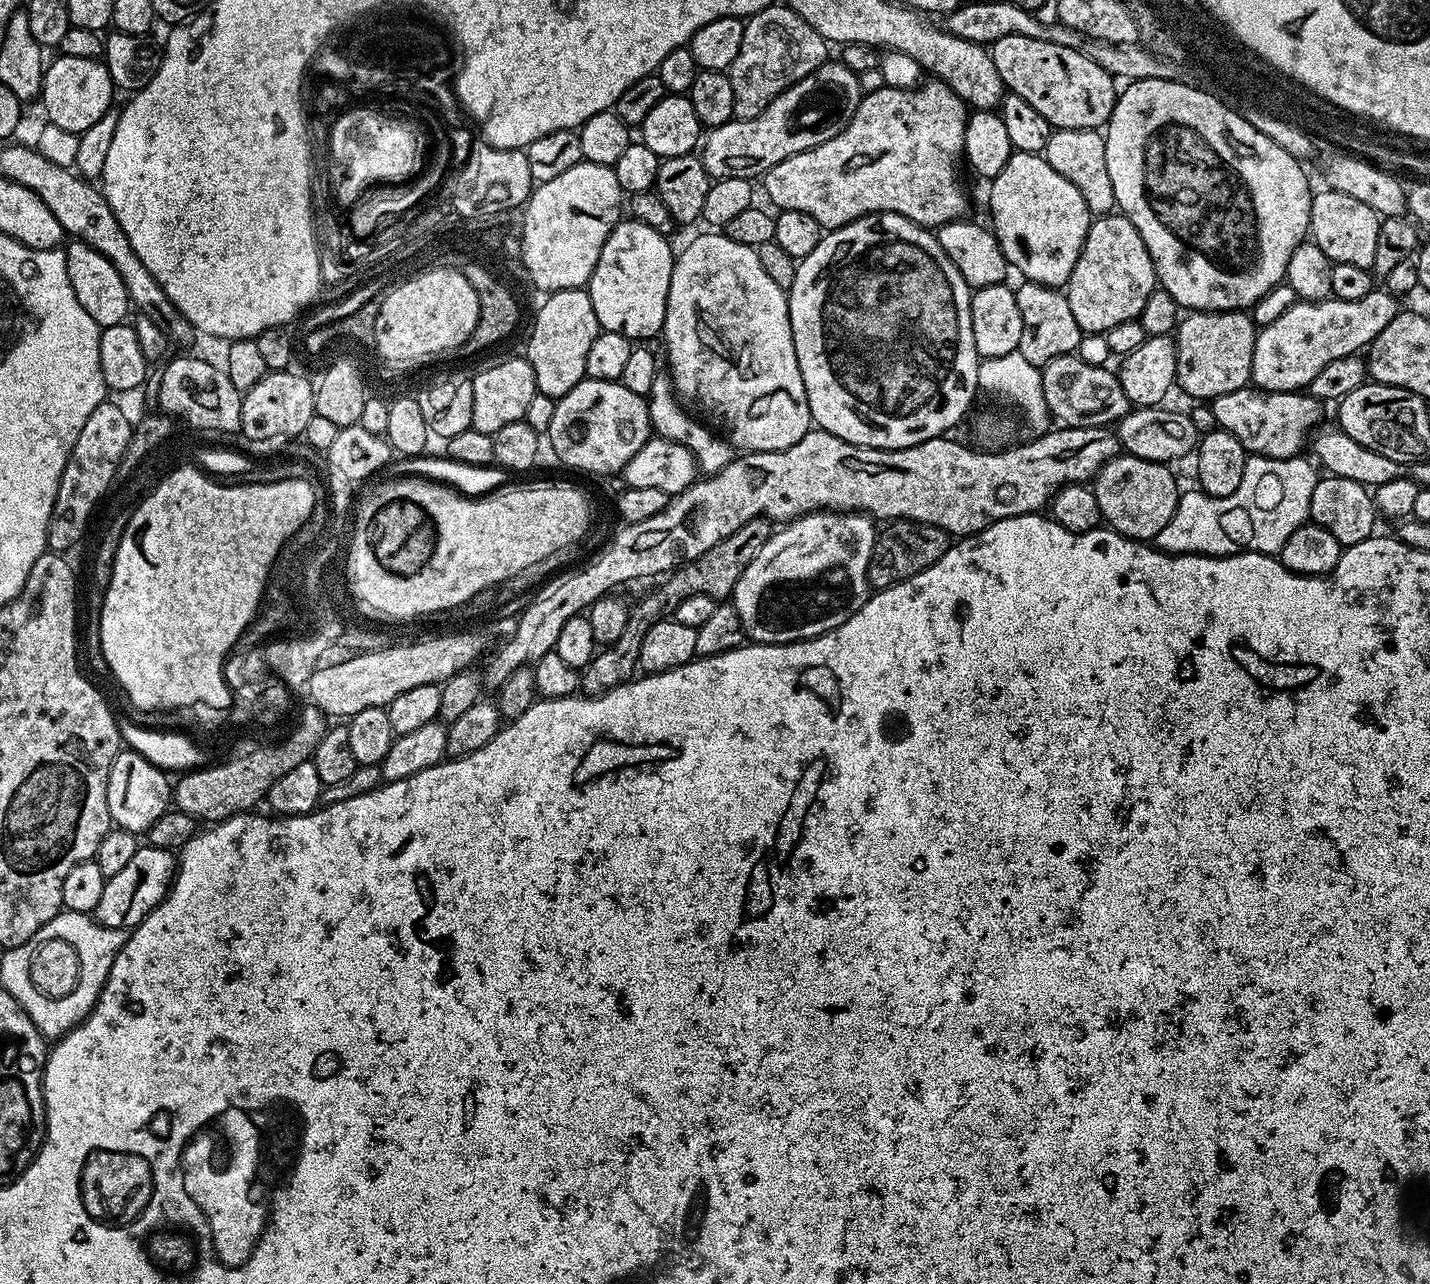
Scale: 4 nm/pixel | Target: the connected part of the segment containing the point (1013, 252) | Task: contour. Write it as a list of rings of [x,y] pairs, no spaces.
[[[1013,151],[1012,156],[1002,166],[997,176],[991,177],[992,189],[988,192],[988,208],[992,211],[990,227],[1002,254],[1009,265],[1021,272],[1025,281],[1033,284],[1044,284],[1047,288],[1063,289],[1074,270],[1074,262],[1078,262],[1078,254],[1082,254],[1082,246],[1086,242],[1086,234],[1094,219],[1092,211],[1086,206],[1082,194],[1050,162],[1046,162],[1038,152]]]

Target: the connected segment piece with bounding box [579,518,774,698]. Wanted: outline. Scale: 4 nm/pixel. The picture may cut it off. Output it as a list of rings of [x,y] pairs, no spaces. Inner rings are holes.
[[[767,518],[751,520],[734,534],[722,538],[722,542],[710,546],[706,554],[693,560],[685,560],[683,564],[673,568],[657,583],[661,583],[657,588],[650,589],[636,605],[633,603],[629,607],[626,630],[622,630],[622,638],[618,638],[618,642],[601,647],[591,662],[582,669],[579,691],[591,698],[614,690],[618,685],[633,679],[640,666],[642,638],[646,638],[646,630],[650,630],[650,626],[654,626],[662,619],[669,606],[674,606],[691,596],[709,596],[711,600],[717,602],[727,601],[731,597],[738,578],[742,578],[742,570],[746,570],[746,566],[754,562],[754,554],[758,554],[758,550],[766,546],[773,531],[773,521]]]

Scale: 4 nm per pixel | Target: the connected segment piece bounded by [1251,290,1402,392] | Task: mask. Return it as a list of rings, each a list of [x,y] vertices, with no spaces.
[[[1373,290],[1366,294],[1366,298],[1358,298],[1358,302],[1342,302],[1335,298],[1315,302],[1300,300],[1278,315],[1274,322],[1257,331],[1251,383],[1261,392],[1299,392],[1307,389],[1308,384],[1318,378],[1319,372],[1329,362],[1334,362],[1334,358],[1354,356],[1367,349],[1372,340],[1382,334],[1384,327],[1394,322],[1401,310],[1401,301],[1387,290]]]

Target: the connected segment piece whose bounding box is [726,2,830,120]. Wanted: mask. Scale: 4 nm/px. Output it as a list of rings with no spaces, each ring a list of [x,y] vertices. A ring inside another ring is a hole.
[[[774,2],[769,8],[764,8],[761,12],[755,12],[753,16],[744,20],[744,33],[742,34],[742,47],[738,49],[738,58],[734,58],[734,62],[727,68],[727,74],[730,78],[730,87],[734,90],[734,117],[737,120],[745,120],[746,118],[754,118],[758,114],[762,114],[762,110],[766,110],[766,106],[770,106],[770,102],[774,102],[774,98],[778,98],[778,94],[782,94],[790,87],[791,84],[797,84],[802,78],[806,78],[814,70],[818,70],[829,59],[828,48],[829,41],[822,38],[822,34],[818,34],[818,30],[814,30],[814,26],[810,26],[810,22],[806,22],[801,16],[788,7],[787,3]]]

